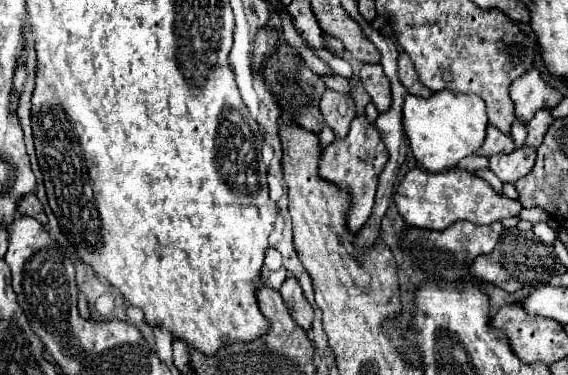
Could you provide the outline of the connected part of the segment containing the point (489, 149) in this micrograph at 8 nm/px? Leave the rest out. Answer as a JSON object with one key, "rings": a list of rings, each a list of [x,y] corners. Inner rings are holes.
{"rings":[[[488,125],[486,139],[476,153],[482,157],[492,157],[496,153],[510,153],[514,149],[516,149],[516,145],[514,145],[514,139],[510,133],[502,133],[494,125]]]}

